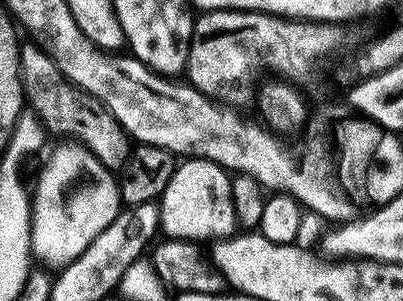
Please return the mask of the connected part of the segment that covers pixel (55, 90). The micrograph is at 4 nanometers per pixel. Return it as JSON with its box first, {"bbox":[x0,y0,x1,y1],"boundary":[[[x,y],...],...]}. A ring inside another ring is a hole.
{"bbox":[21,46,131,170],"boundary":[[[36,46],[21,49],[21,82],[28,107],[36,112],[42,124],[57,138],[72,138],[85,145],[89,153],[103,167],[110,170],[124,169],[131,155],[131,137],[109,111],[95,97],[76,88],[55,66],[47,53]]]}

